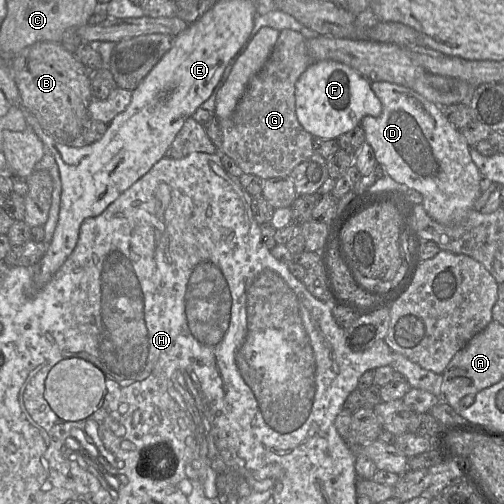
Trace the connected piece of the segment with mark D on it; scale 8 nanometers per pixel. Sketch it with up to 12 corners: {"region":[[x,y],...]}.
{"region":[[384,81],[360,125],[377,163],[459,223],[482,194],[441,107]]}

